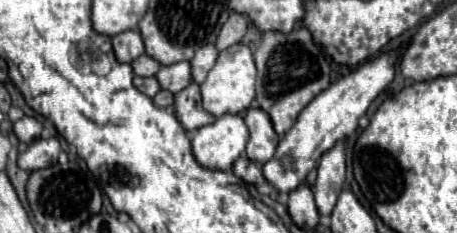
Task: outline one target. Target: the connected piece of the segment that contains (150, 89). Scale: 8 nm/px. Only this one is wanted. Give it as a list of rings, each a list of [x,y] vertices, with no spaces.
[[[135,77],[135,79],[133,79],[133,85],[135,85],[143,95],[149,95],[149,97],[153,97],[157,91],[161,91],[161,87],[159,87],[159,83],[157,83],[155,77]]]

